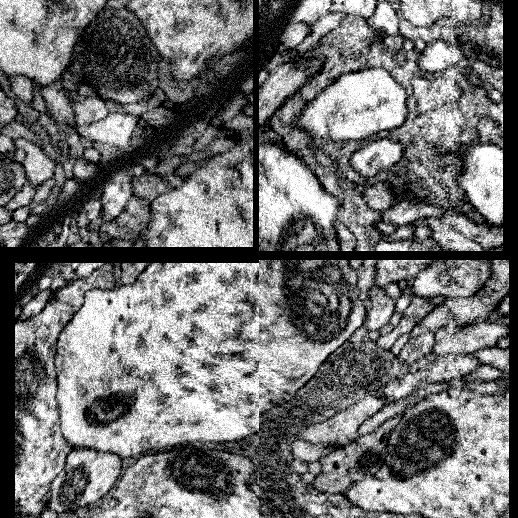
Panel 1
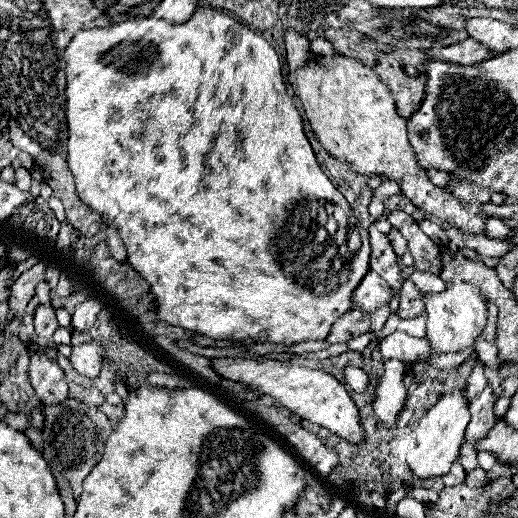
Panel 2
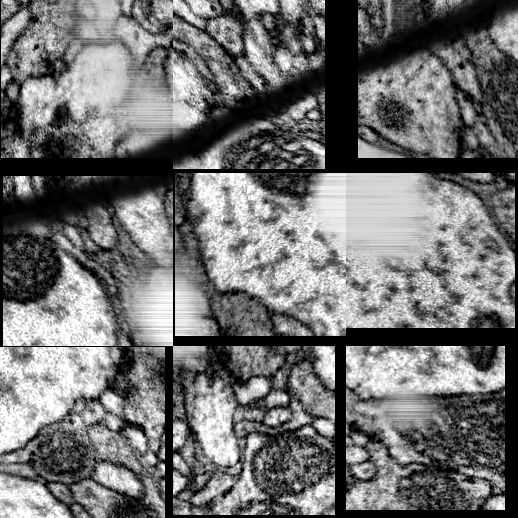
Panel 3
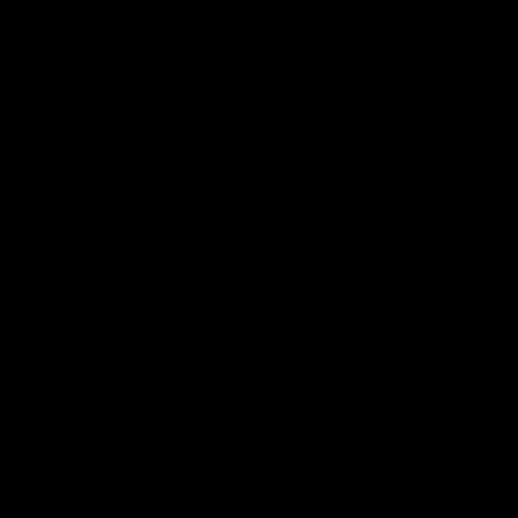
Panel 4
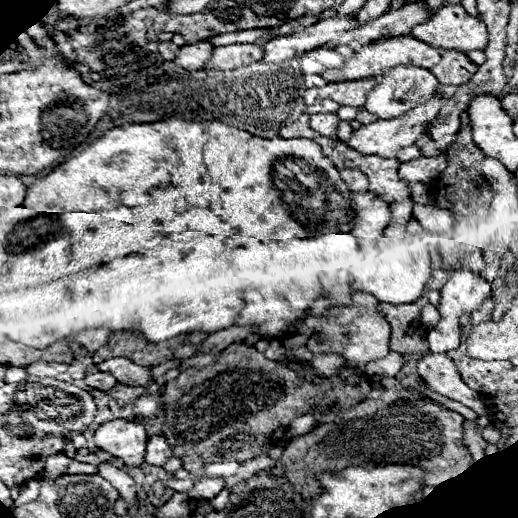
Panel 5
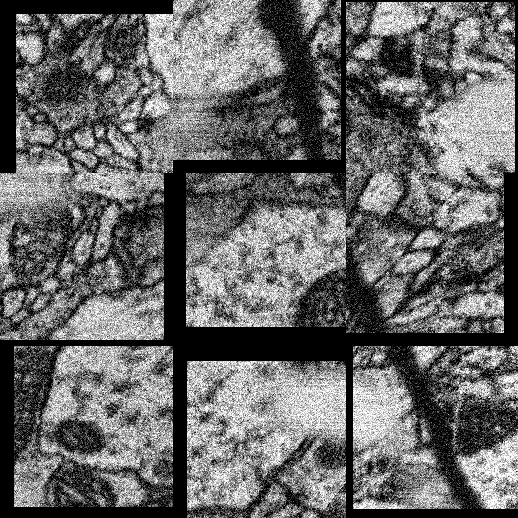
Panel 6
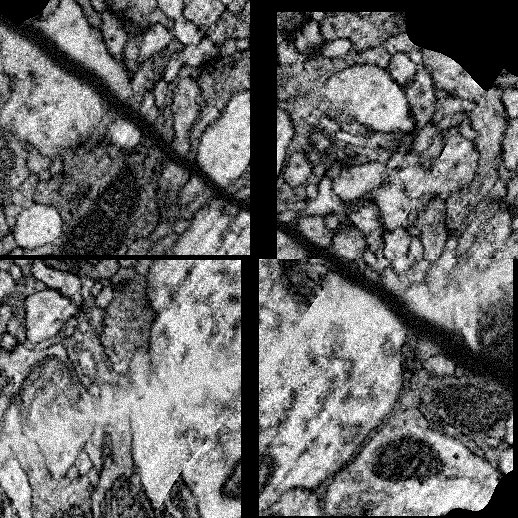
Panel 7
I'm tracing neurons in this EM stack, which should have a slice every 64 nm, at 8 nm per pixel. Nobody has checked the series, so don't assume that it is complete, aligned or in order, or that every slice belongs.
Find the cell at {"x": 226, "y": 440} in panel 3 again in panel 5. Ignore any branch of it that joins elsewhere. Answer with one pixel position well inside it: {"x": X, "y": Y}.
{"x": 126, "y": 439}

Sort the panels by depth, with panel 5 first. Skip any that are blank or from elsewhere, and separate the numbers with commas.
5, 1, 7, 2, 3, 6

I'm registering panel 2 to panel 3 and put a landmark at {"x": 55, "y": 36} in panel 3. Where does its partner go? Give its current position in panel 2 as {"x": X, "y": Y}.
{"x": 458, "y": 502}

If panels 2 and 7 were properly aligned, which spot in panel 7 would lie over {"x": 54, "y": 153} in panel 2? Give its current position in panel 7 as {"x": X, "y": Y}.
{"x": 121, "y": 465}

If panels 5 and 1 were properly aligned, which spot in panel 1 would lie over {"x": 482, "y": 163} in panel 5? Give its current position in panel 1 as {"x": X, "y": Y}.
{"x": 456, "y": 177}

